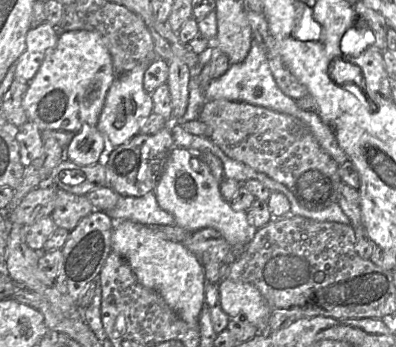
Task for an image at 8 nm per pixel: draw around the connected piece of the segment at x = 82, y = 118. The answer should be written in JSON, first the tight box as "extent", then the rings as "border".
{"extent":[23,31,115,133],"border":[[[68,31],[58,37],[38,72],[28,83],[23,109],[28,121],[42,130],[78,133],[83,126],[96,126],[106,94],[115,76],[111,55],[101,35],[95,31]]]}

